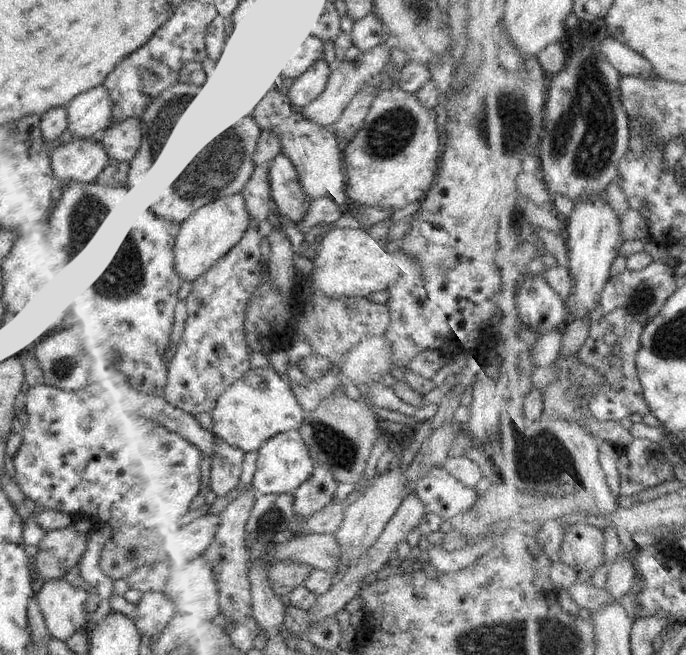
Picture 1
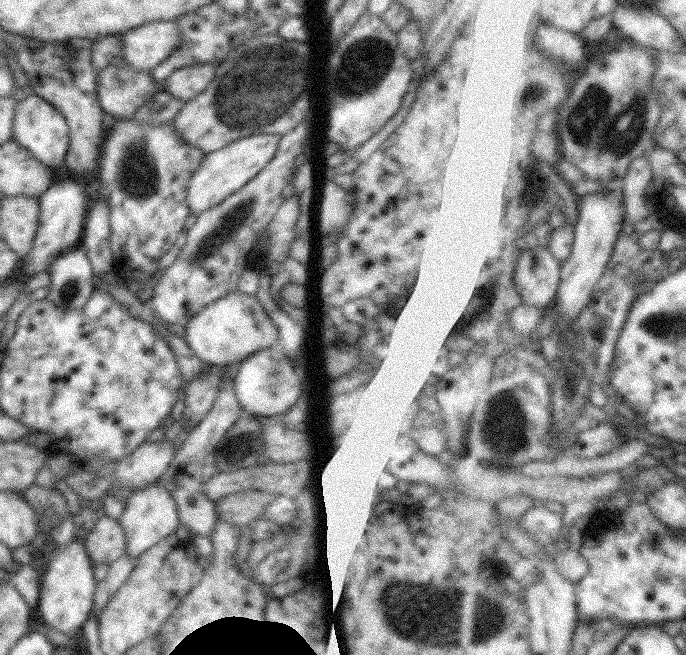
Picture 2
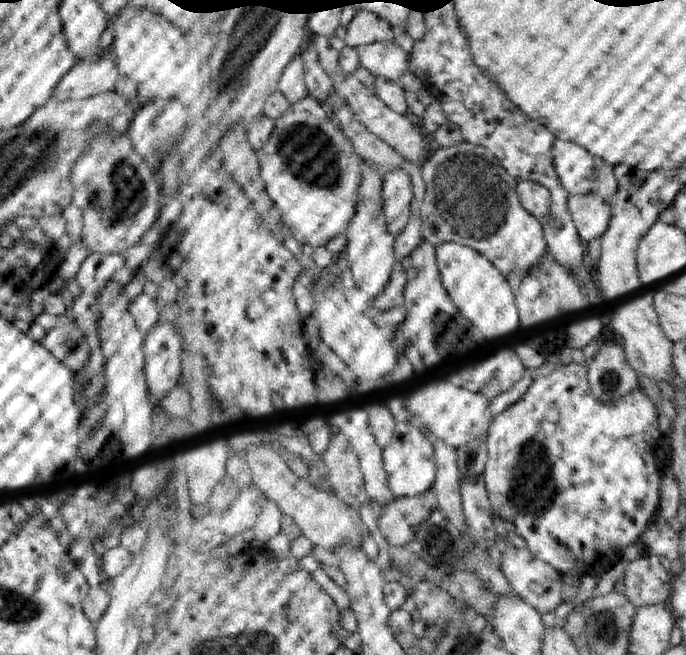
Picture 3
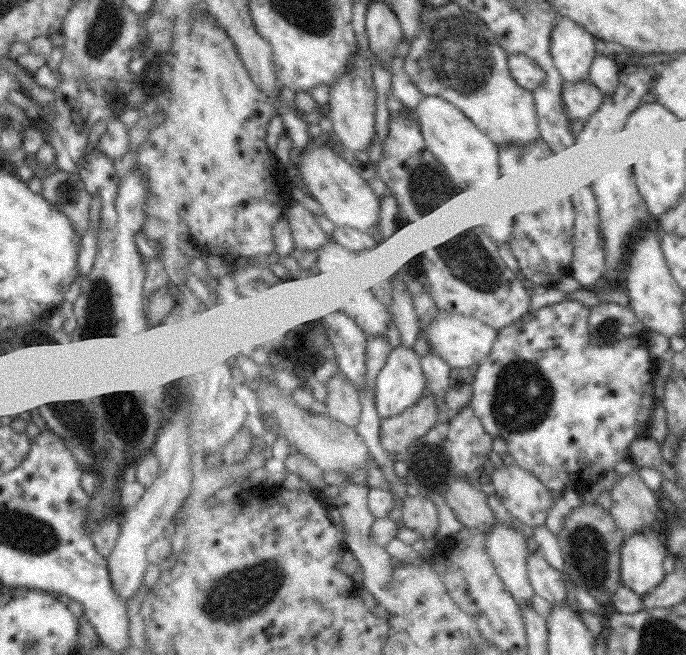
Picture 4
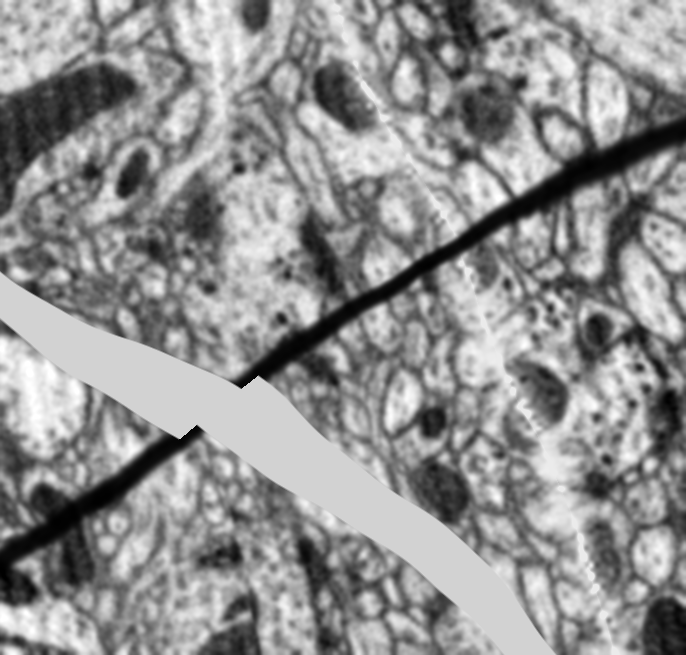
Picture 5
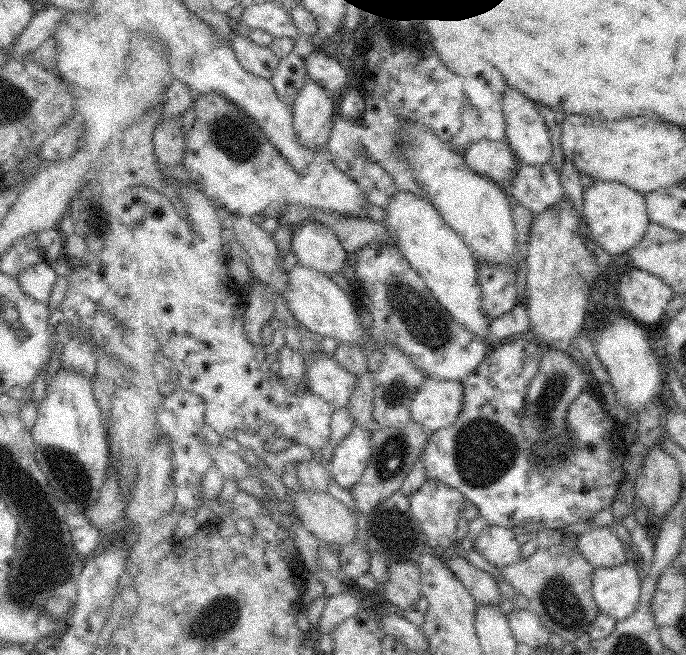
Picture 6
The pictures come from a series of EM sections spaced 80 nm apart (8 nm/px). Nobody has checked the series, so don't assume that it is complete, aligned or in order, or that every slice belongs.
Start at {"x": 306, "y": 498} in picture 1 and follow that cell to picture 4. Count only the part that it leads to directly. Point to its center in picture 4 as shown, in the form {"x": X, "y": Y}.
{"x": 351, "y": 344}

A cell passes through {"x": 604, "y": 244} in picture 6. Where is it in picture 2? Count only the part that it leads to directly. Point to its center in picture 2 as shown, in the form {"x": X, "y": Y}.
{"x": 37, "y": 128}

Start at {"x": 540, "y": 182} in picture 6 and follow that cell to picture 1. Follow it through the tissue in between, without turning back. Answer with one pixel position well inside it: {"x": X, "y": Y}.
{"x": 80, "y": 160}

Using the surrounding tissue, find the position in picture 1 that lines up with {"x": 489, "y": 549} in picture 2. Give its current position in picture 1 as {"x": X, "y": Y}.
{"x": 543, "y": 577}

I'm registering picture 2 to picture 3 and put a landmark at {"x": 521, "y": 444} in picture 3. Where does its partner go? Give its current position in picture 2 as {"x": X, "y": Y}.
{"x": 149, "y": 359}

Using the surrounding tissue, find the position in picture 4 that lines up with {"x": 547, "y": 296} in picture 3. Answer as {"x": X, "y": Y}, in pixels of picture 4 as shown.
{"x": 528, "y": 151}

